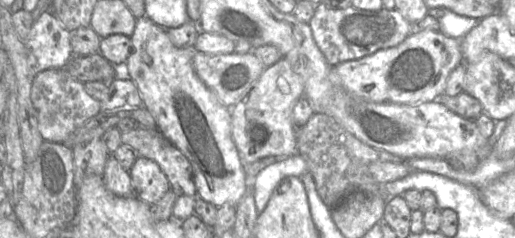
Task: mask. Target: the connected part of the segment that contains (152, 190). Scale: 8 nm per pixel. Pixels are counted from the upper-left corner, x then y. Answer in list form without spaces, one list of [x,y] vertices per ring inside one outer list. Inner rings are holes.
[[[139,156],[129,170],[135,195],[149,205],[171,189],[167,176],[153,160]]]

